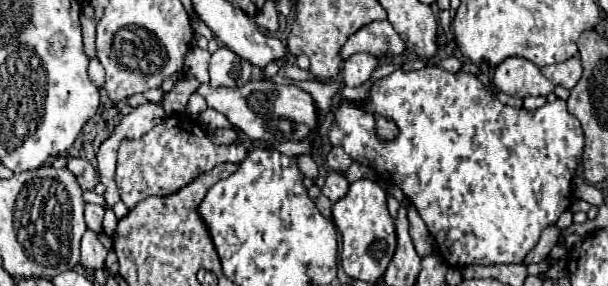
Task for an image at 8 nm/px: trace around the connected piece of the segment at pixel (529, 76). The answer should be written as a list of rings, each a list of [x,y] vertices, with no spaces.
[[[507,58],[495,68],[493,84],[497,90],[509,96],[547,96],[553,92],[551,80],[547,80],[541,70],[525,58]]]

